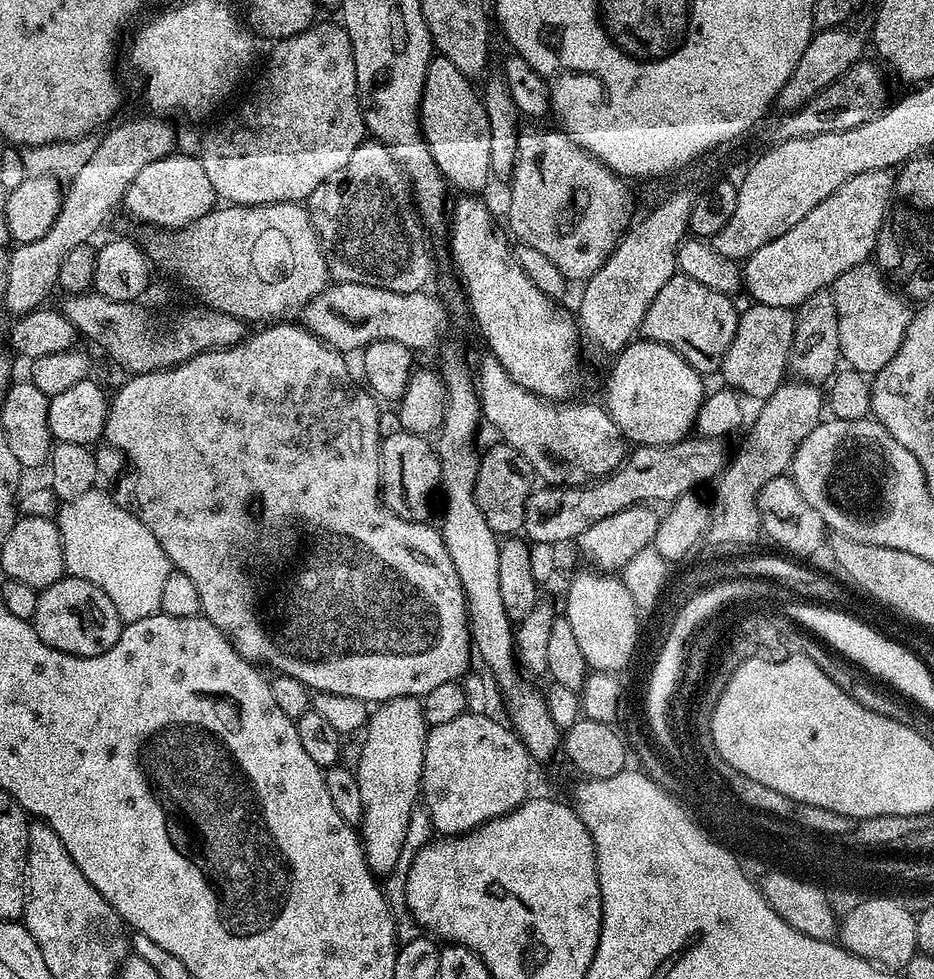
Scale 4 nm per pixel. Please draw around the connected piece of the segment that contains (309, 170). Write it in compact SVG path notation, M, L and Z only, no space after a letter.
M317 22L312 27L306 29L302 34L294 34L290 38L285 40L277 40L271 45L272 53L268 56L268 73L261 78L256 84L256 89L252 92L252 97L245 102L240 108L240 116L236 116L233 120L224 120L217 128L212 128L204 136L204 145L198 149L198 155L202 162L202 170L206 170L206 174L210 177L210 186L214 186L217 197L221 201L227 202L232 206L251 206L254 204L277 204L278 202L290 202L291 204L297 202L307 201L310 194L314 194L314 190L318 190L318 186L322 186L322 182L326 182L326 178L330 178L330 174L338 174L338 170L342 170L342 166L346 166L346 162L350 162L350 158L354 158L354 150L358 150L358 146L363 144L366 139L366 129L364 127L364 119L360 113L360 99L356 93L356 75L354 74L354 50L350 46L350 38L348 32L339 23L336 24L323 24L323 22Z

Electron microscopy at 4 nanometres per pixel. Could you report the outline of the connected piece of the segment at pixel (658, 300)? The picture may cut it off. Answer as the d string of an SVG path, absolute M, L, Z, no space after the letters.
M677 274L662 286L657 297L650 302L638 332L645 340L670 346L670 350L690 362L696 372L716 374L720 372L720 363L724 361L724 355L734 342L734 334L740 321L740 312L732 303L733 297L724 296L718 290L710 290L710 286L694 282L694 278Z

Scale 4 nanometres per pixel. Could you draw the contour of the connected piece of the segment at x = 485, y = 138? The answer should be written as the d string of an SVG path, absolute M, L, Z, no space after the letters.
M436 54L433 55L432 61L428 63L428 73L424 82L424 89L422 90L422 102L420 103L420 131L424 133L424 140L428 143L430 150L430 158L434 158L434 162L438 166L438 170L444 175L445 181L449 185L452 184L457 188L457 193L460 194L480 194L480 191L487 186L488 180L492 176L492 167L490 166L490 122L486 118L486 110L484 109L484 102L479 91L472 89L473 84L469 77L462 74L462 70L458 70L458 66L454 66L454 62L450 62L450 58Z

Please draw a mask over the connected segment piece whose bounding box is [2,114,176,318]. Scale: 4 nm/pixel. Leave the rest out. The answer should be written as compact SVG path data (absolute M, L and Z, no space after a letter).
M148 114L145 120L128 120L117 128L109 127L103 133L105 136L99 137L94 154L67 181L54 226L46 230L42 238L29 244L16 244L9 251L10 270L2 304L13 312L13 317L19 318L41 307L47 301L44 299L57 291L58 270L62 270L66 254L93 239L91 236L111 218L112 211L123 205L130 182L134 182L134 177L145 166L158 162L163 156L173 155L176 136L164 120L167 119Z

